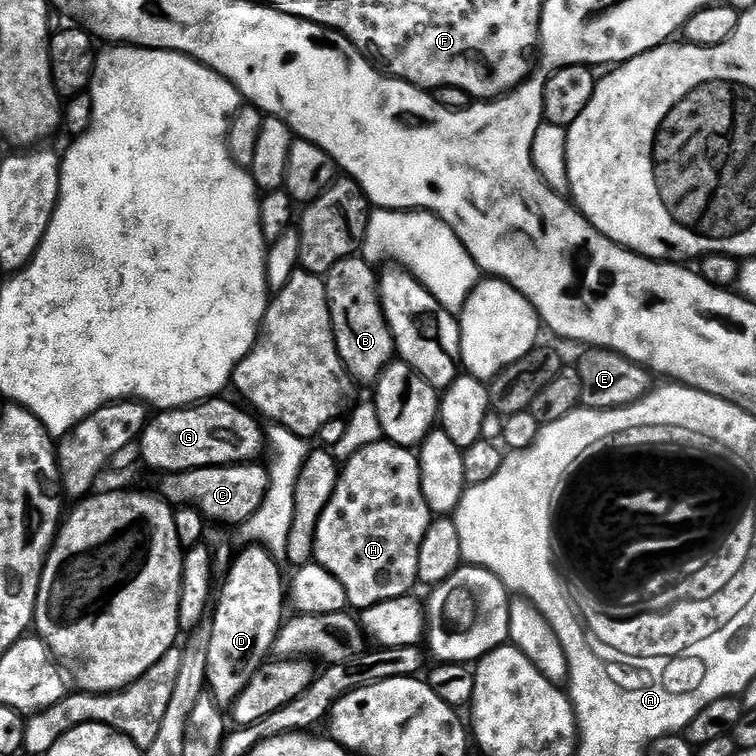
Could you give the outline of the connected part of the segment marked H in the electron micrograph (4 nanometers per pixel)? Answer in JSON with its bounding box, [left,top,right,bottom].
[315,438,434,610]

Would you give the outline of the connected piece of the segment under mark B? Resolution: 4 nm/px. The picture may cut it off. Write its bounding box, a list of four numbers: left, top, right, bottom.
[326,255,395,383]

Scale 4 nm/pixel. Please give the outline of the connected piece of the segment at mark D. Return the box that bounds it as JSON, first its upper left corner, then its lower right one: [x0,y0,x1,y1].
[206,547,286,706]

